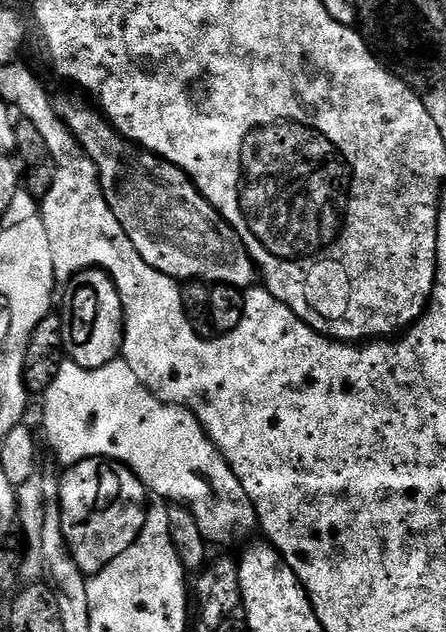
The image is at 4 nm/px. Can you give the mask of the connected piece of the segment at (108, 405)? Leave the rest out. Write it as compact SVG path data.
M117 357L113 363L107 363L98 369L79 367L78 364L71 361L61 362L54 381L48 390L43 392L42 399L44 399L44 435L52 442L53 453L64 462L64 465L80 463L84 459L117 459L120 463L127 465L144 482L145 488L153 496L167 499L173 504L188 508L188 512L195 517L202 529L202 537L208 540L209 544L228 543L231 539L245 538L244 540L247 540L249 538L247 535L252 530L254 532L257 530L256 510L246 493L246 489L242 489L242 481L238 481L238 477L234 477L227 459L212 444L212 438L205 433L204 426L196 420L195 413L186 407L177 407L175 403L164 403L157 395L150 393L150 389L146 389L146 385L142 385L142 381L138 381L138 377L134 377L134 369L130 369L130 365L125 363L123 358Z

